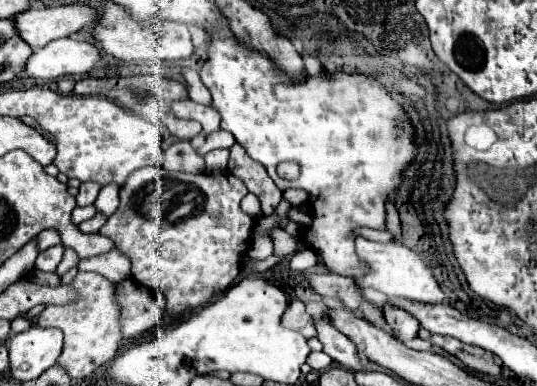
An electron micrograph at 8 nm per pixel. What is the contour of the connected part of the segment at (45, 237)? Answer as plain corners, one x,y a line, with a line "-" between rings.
49,228
49,230
43,230
43,232
39,234
39,250
45,250
45,248
57,246
57,244
61,244
61,234
59,234
59,230

